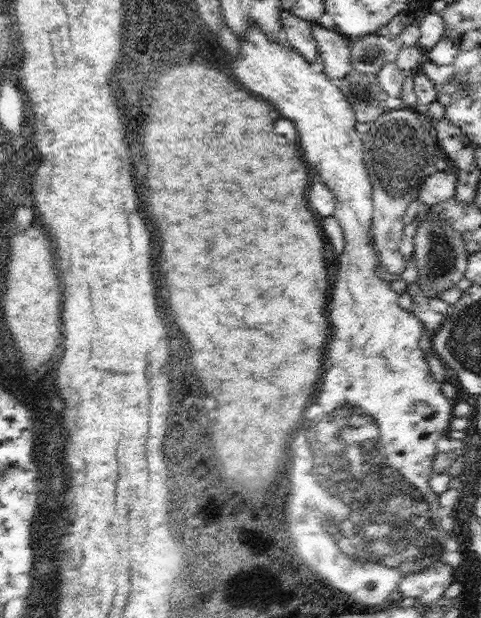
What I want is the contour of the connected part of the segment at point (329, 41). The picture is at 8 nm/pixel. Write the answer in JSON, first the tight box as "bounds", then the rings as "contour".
{"bounds":[312,22,352,80],"contour":[[[312,22],[312,38],[316,40],[318,54],[324,62],[324,76],[330,80],[344,78],[348,72],[352,72],[352,60],[350,60],[350,38],[340,36],[336,30],[326,30],[320,22]]]}

